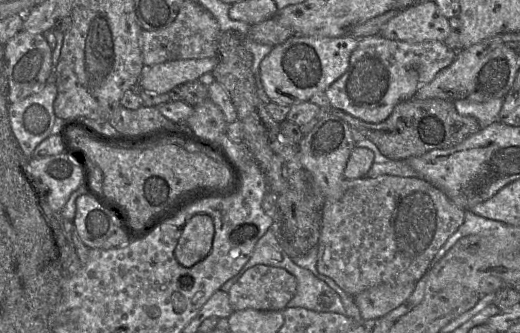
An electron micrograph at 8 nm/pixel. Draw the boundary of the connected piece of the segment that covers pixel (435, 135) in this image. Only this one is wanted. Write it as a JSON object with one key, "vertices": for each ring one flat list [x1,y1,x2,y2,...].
{"vertices":[[412,97,401,101,394,107,390,116,379,123,367,123,342,110,329,109,372,141,381,154,397,161,406,161,410,157,420,156,432,150,456,146,483,128,476,118,460,115,454,102,439,98,420,100]]}

